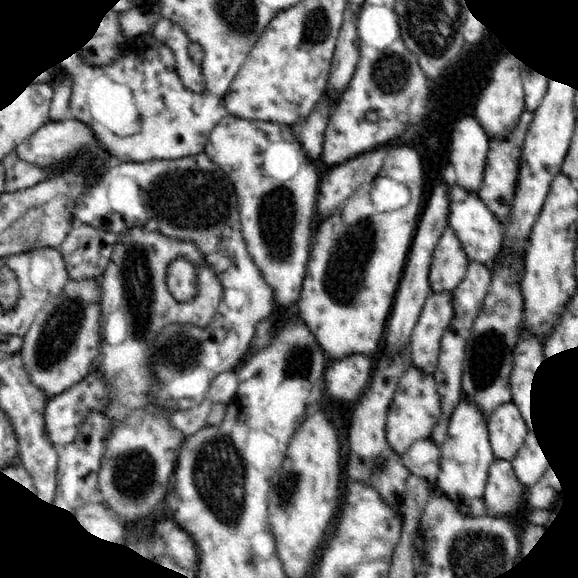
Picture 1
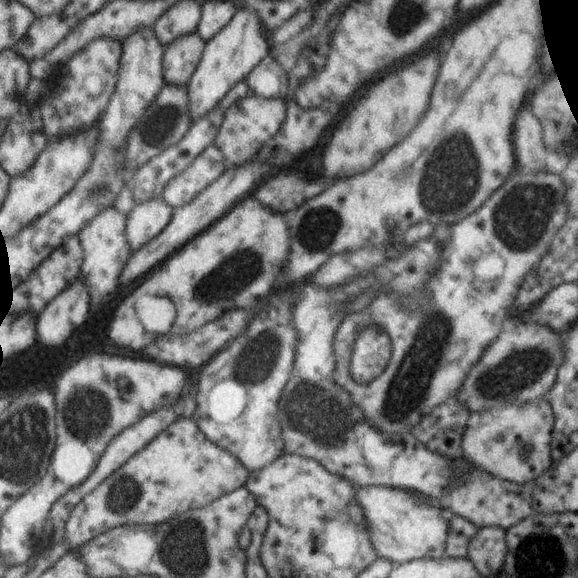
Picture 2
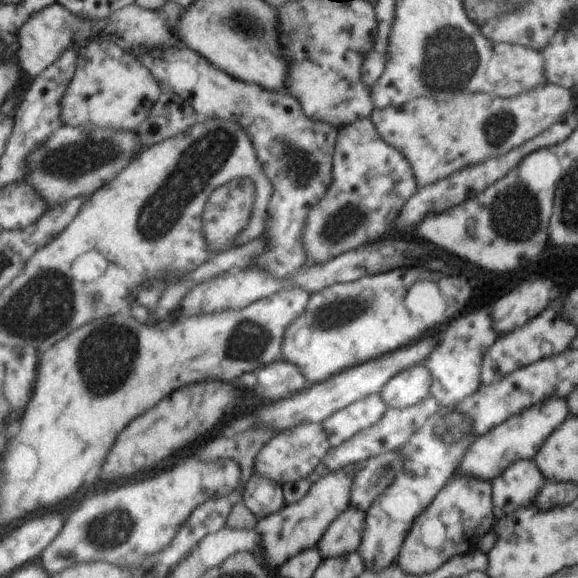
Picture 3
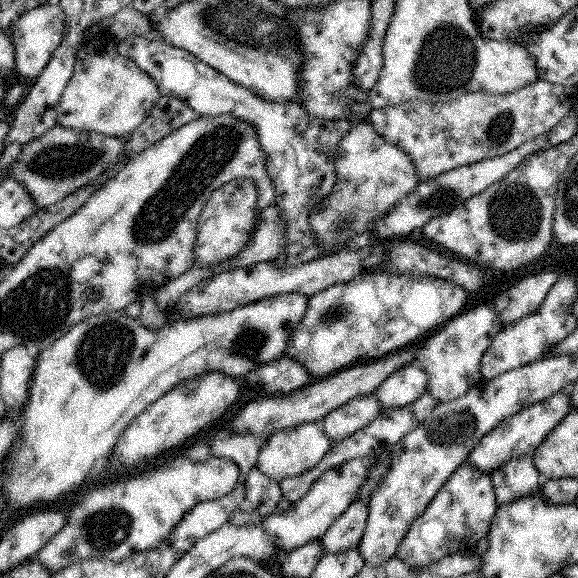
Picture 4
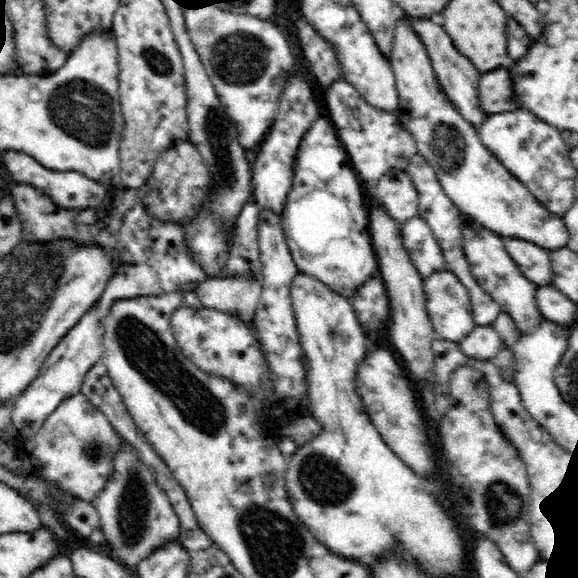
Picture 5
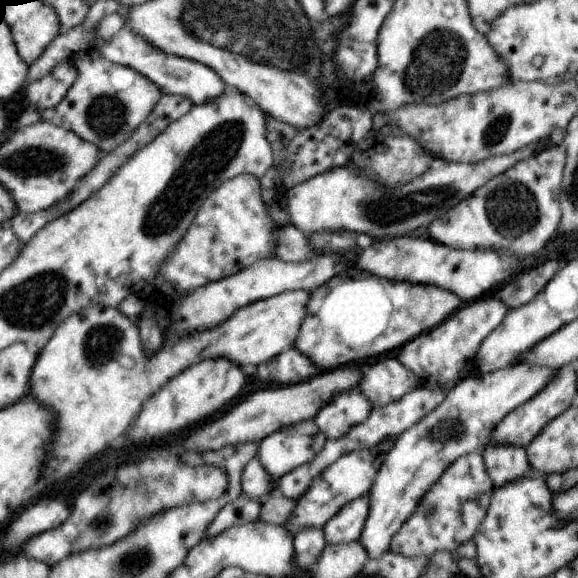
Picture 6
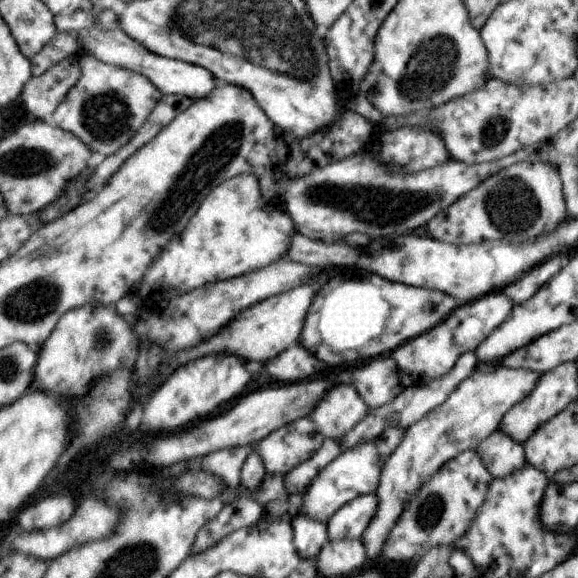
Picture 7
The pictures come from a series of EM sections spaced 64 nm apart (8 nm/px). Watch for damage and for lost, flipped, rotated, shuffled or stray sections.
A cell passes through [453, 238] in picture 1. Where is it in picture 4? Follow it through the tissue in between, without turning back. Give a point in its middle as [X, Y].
[408, 384]

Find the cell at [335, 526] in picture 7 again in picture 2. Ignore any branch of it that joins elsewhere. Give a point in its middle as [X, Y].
[179, 57]

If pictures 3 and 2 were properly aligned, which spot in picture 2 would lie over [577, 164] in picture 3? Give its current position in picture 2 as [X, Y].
[38, 477]

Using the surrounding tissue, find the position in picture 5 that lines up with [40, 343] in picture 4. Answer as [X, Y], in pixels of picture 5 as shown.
[312, 543]

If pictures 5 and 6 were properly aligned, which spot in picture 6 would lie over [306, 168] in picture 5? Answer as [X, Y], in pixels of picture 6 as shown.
[411, 291]

